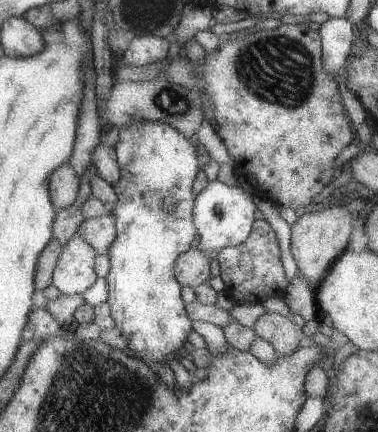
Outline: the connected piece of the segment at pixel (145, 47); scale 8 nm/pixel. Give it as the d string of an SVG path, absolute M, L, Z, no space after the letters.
M156 35L135 36L119 63L139 67L149 65L168 54L169 38Z

